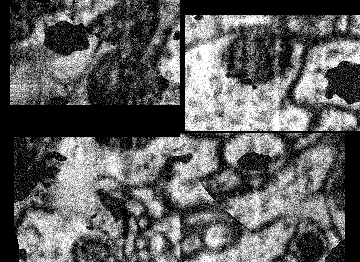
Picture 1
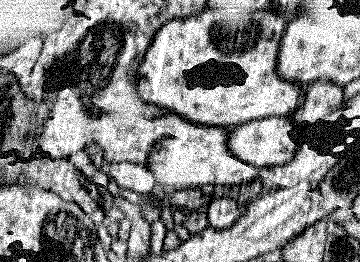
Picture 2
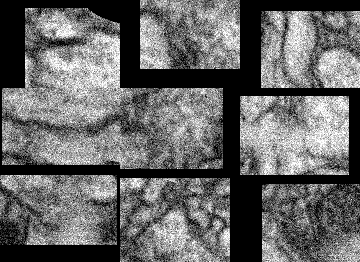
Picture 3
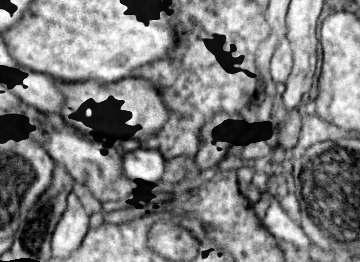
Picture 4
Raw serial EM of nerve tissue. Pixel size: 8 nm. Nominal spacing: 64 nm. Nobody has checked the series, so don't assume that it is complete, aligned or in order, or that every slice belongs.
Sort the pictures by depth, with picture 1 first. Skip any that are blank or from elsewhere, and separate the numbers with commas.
1, 2, 3, 4

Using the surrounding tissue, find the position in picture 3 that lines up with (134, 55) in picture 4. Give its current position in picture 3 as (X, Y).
(116, 94)

